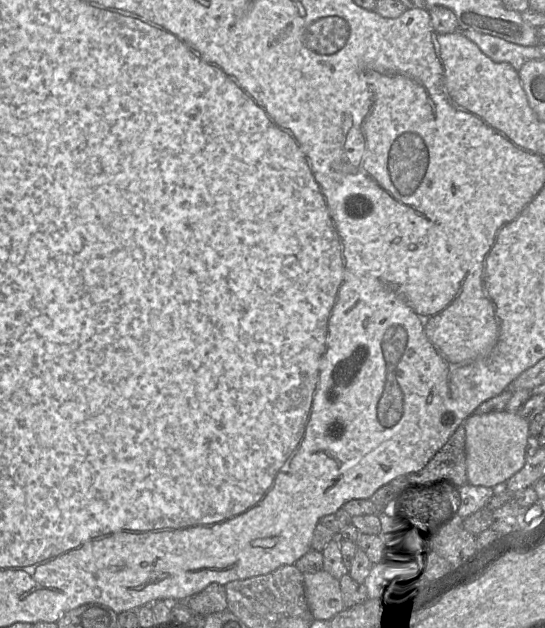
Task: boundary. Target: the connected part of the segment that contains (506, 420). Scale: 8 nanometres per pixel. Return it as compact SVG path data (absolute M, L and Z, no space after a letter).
M505 410L469 416L464 422L468 484L493 488L517 473L525 464L529 424L518 413Z

